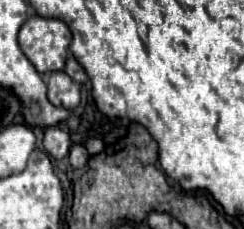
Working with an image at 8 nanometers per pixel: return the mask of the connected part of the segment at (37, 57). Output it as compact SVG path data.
M31 16L19 30L19 46L39 74L65 68L71 32L63 20Z

